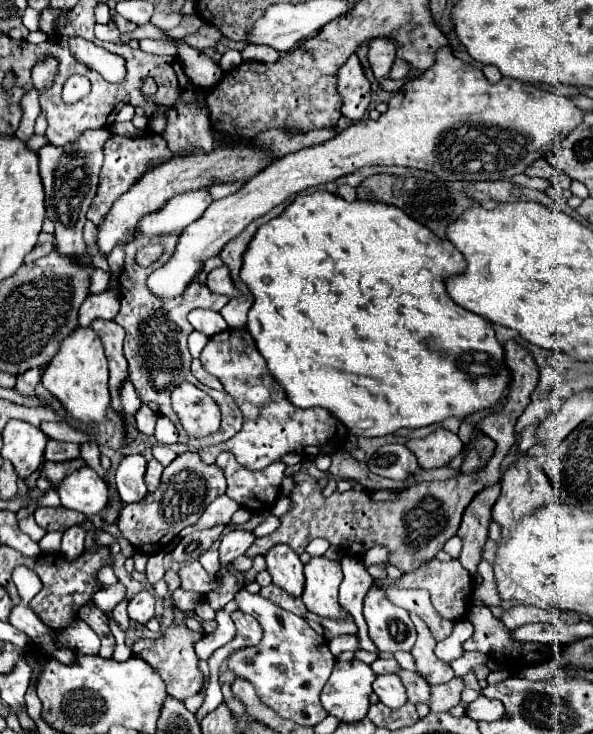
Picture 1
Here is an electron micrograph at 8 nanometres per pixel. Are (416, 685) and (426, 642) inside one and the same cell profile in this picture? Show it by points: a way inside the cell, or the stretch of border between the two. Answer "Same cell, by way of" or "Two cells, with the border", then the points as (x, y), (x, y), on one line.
Two cells, with the border (417, 672), (419, 672), (419, 675), (422, 675), (429, 682), (430, 686)

